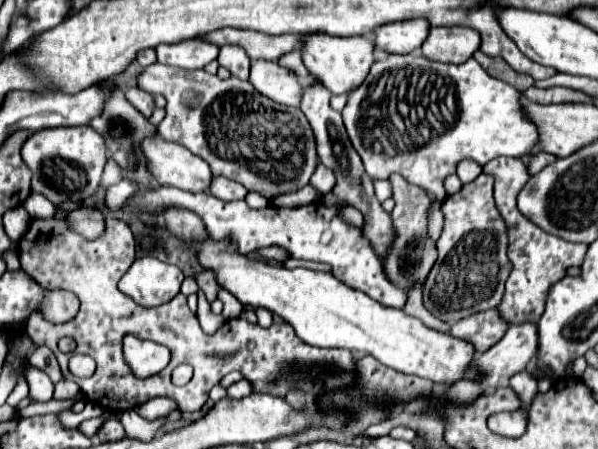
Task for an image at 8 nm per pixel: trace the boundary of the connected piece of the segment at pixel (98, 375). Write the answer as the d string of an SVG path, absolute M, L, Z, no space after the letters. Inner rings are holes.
M81 202L59 204L57 208L63 210L63 214L57 218L31 220L29 230L17 244L19 262L21 270L31 274L43 286L49 284L73 292L81 300L81 310L77 318L67 324L49 324L41 316L35 316L27 320L25 332L27 336L31 336L33 344L43 344L53 350L63 376L77 382L89 402L99 404L107 412L125 412L137 408L149 398L171 396L177 400L181 412L197 412L209 402L209 390L219 384L219 380L227 372L233 370L241 372L243 378L251 382L253 394L287 396L289 390L297 388L305 394L313 394L315 398L319 398L325 392L345 390L357 384L357 360L351 352L309 346L295 336L295 330L287 322L261 328L257 324L249 324L247 320L233 318L225 326L221 326L215 336L207 336L201 330L195 314L189 310L187 298L183 294L177 294L171 302L163 306L141 308L117 288L117 280L129 270L135 260L135 238L129 226L117 220L113 214L103 212L105 232L95 240L87 240L85 236L77 234L69 222L69 214L73 210L79 210ZM127 334L147 338L169 348L171 362L165 368L165 374L157 374L145 380L133 376L131 368L123 358L123 336ZM63 336L75 340L77 346L73 352L87 354L97 362L97 370L91 378L81 380L69 372L67 360L71 352L65 354L57 348L57 340ZM179 364L193 366L191 382L181 388L171 382L171 372Z

